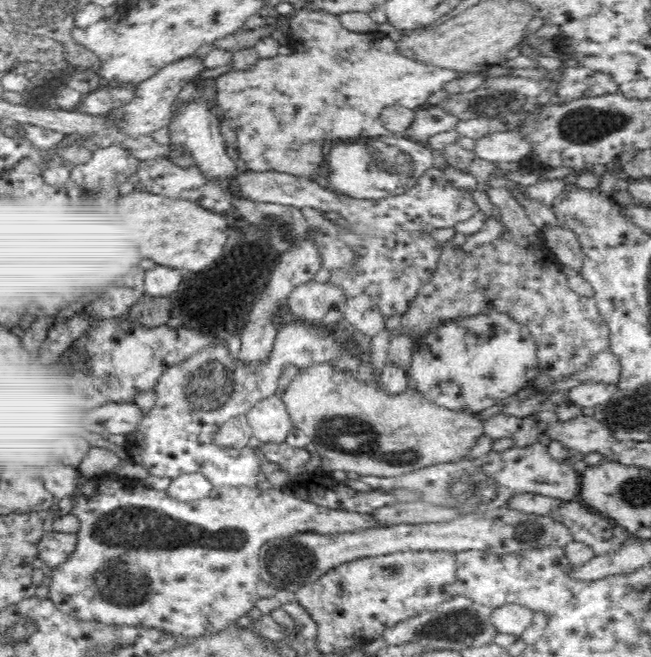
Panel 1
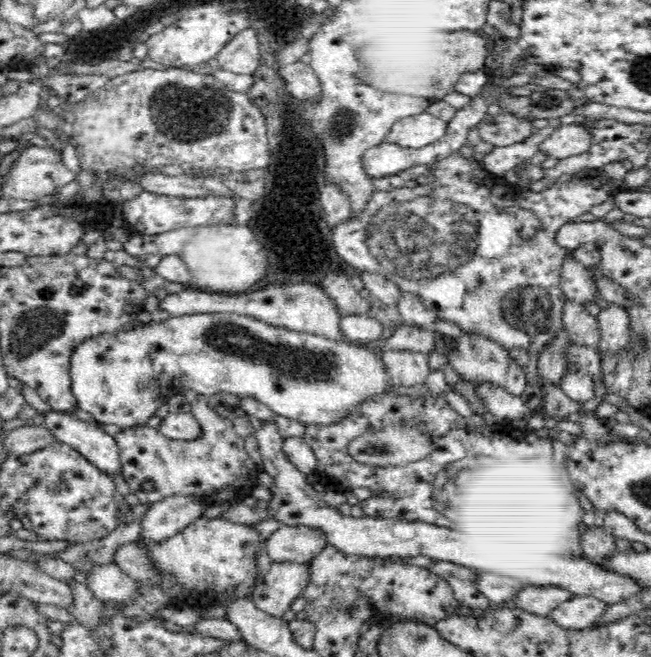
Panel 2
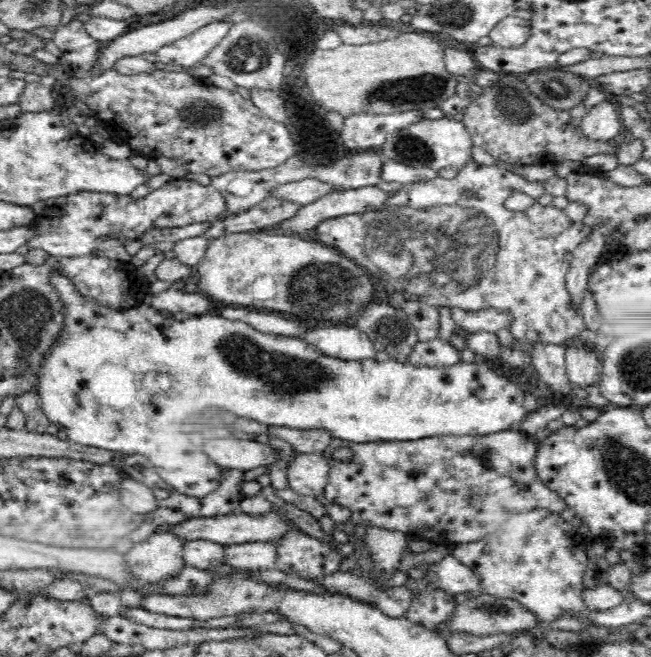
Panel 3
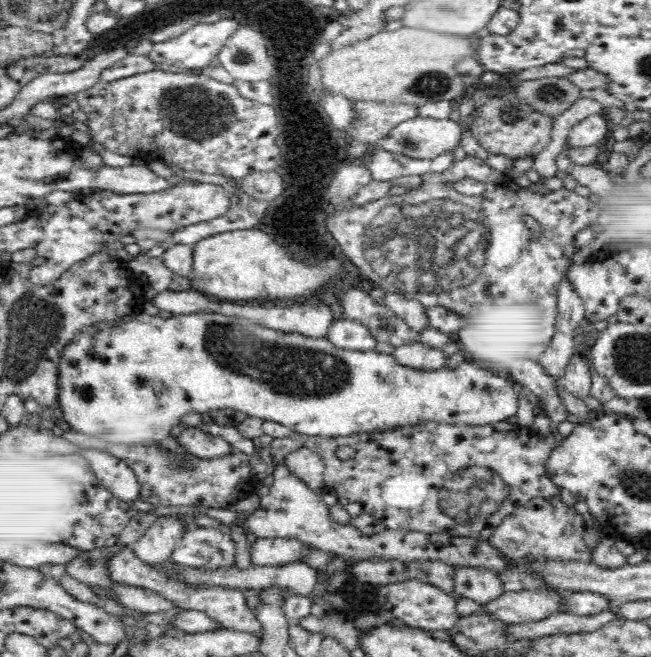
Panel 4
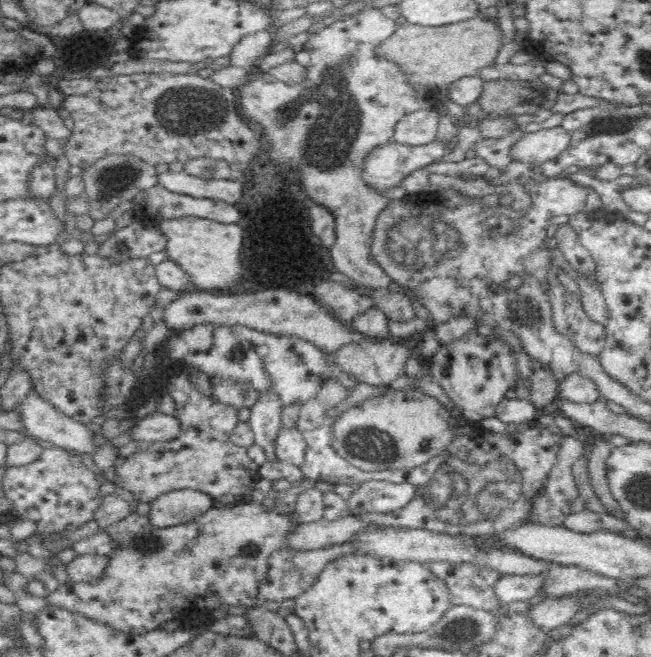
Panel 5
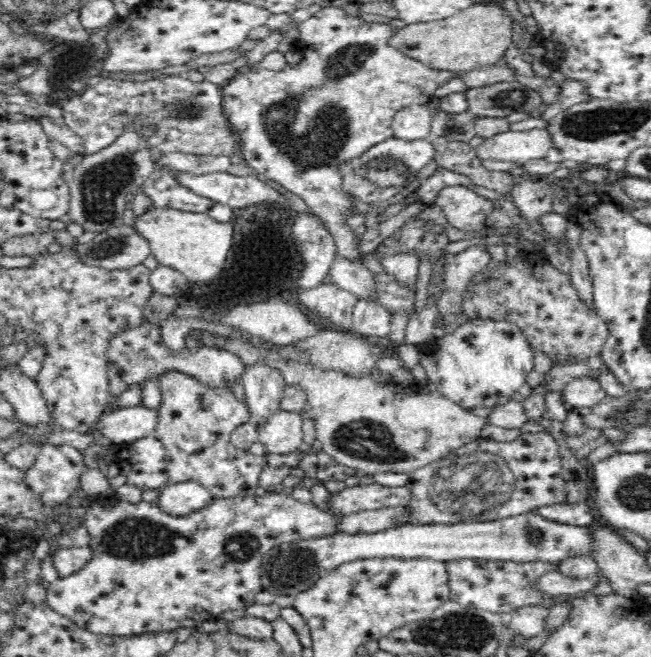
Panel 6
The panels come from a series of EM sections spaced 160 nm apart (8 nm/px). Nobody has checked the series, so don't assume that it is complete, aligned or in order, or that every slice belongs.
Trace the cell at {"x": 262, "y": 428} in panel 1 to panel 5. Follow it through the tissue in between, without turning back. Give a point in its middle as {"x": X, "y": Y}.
{"x": 290, "y": 446}

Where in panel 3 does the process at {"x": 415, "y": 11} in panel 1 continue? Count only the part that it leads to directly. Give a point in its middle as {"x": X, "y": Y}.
{"x": 467, "y": 14}

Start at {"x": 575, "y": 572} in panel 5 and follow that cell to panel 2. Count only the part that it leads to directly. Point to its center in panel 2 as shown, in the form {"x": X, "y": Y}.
{"x": 539, "y": 599}

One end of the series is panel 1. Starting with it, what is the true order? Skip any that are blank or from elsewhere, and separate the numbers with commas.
1, 6, 5, 2, 4, 3

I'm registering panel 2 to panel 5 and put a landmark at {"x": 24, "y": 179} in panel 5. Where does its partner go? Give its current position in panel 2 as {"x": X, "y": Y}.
{"x": 21, "y": 184}

